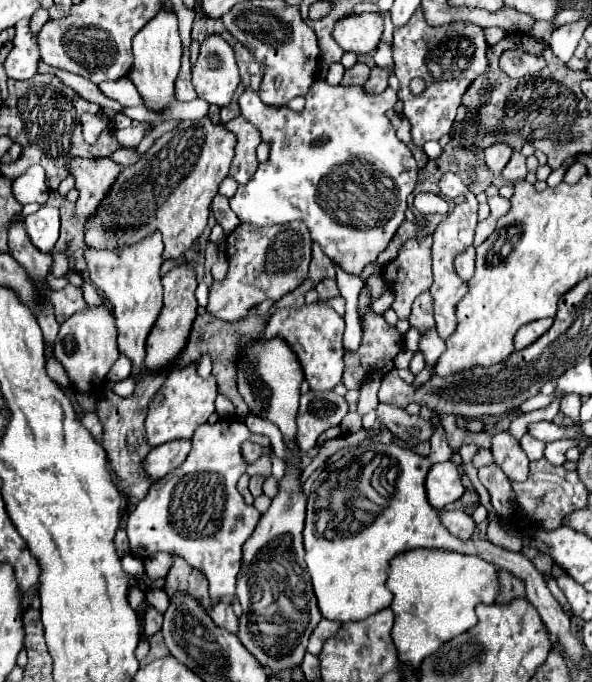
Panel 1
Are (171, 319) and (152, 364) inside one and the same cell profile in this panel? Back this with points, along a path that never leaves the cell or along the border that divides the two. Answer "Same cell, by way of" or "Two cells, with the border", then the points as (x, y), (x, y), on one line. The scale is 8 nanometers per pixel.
Same cell, by way of (160, 342)

